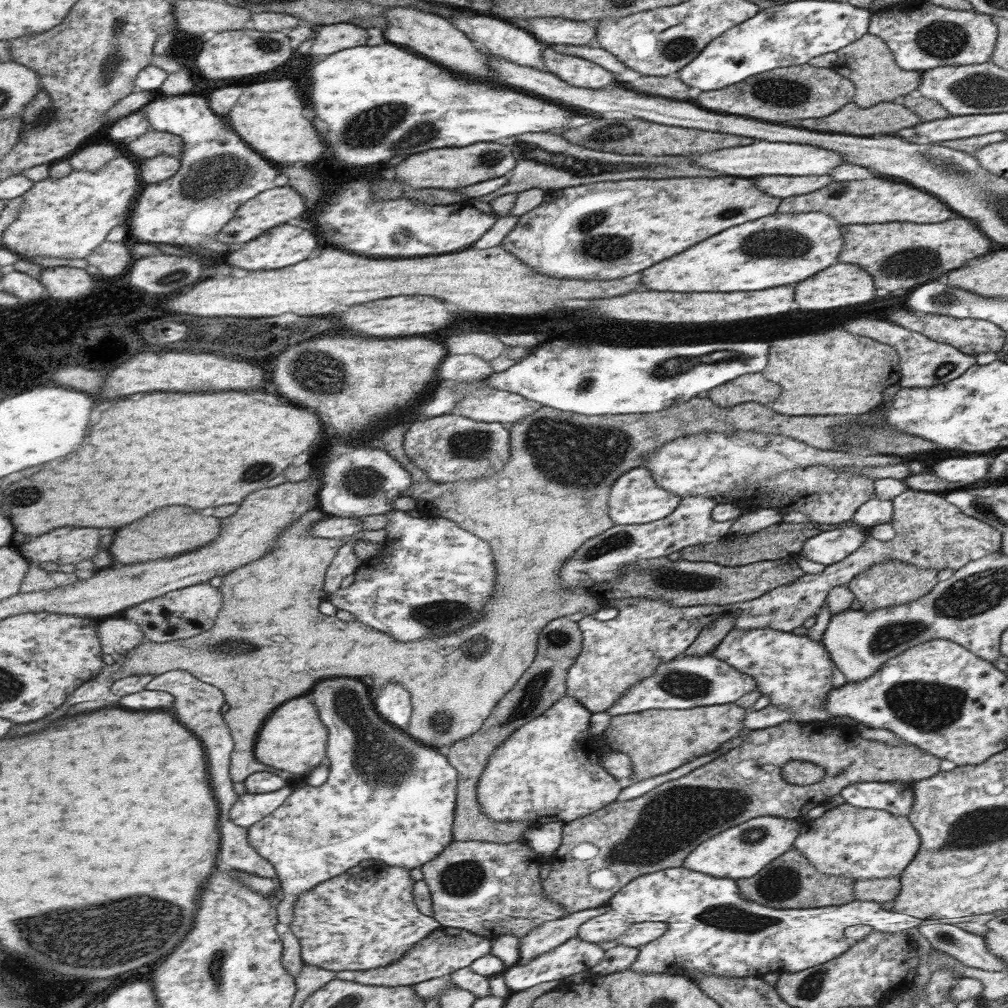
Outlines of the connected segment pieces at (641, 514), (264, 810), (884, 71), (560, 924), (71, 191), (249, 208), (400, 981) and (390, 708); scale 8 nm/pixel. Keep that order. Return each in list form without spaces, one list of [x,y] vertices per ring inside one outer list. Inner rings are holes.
[[[636,467],[620,475],[612,489],[608,493],[608,503],[610,504],[610,514],[612,522],[616,525],[640,525],[649,522],[659,521],[675,512],[680,502],[683,500],[680,495],[664,489],[656,483],[652,472],[646,467]]]
[[[292,783],[276,792],[266,792],[266,794],[246,792],[240,795],[238,802],[234,804],[232,820],[236,824],[249,829],[280,809],[292,796],[294,790],[295,786]]]
[[[866,33],[860,40],[837,50],[838,58],[830,67],[844,78],[856,84],[856,104],[870,108],[879,102],[890,102],[898,96],[906,96],[919,89],[923,74],[920,71],[907,71],[895,62],[895,57],[886,42],[879,36]]]
[[[600,905],[588,910],[579,910],[568,916],[543,922],[536,929],[530,930],[519,938],[522,965],[530,960],[560,946],[560,944],[577,936],[578,928],[583,922],[596,918],[606,912],[606,907]]]
[[[123,155],[112,160],[105,168],[94,172],[75,170],[70,176],[59,179],[49,176],[46,180],[38,181],[32,190],[26,192],[20,216],[14,225],[10,225],[4,231],[5,248],[29,257],[58,256],[58,258],[87,259],[100,244],[106,242],[106,238],[114,228],[130,223],[128,220],[134,213],[134,202],[144,193],[144,185],[144,180],[140,180],[138,164],[132,158]]]
[[[273,188],[267,190],[259,197],[254,198],[247,204],[242,205],[236,217],[220,231],[218,241],[224,244],[247,244],[250,241],[267,233],[270,229],[282,226],[290,222],[292,218],[302,218],[302,214],[308,210],[306,198],[300,196],[300,192],[296,192],[294,188]]]
[[[441,926],[424,941],[413,945],[408,953],[404,953],[403,957],[392,965],[372,970],[338,971],[338,979],[372,986],[414,986],[433,978],[447,978],[450,973],[462,967],[469,967],[487,954],[491,954],[491,939],[473,935],[467,930]]]
[[[395,682],[382,686],[375,700],[376,710],[386,722],[405,731],[408,728],[412,714],[412,696],[402,685]]]

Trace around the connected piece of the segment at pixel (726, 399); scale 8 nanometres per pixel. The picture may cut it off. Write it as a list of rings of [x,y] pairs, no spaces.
[[[746,373],[723,385],[710,389],[706,396],[717,406],[728,408],[744,402],[758,402],[766,405],[770,403],[770,401],[776,400],[776,397],[778,397],[780,393],[782,393],[780,386],[770,379],[767,379],[763,373]]]

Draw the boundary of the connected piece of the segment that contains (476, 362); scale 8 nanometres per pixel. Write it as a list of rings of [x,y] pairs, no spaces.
[[[449,354],[439,366],[439,379],[457,381],[482,381],[493,373],[487,360],[475,354]]]

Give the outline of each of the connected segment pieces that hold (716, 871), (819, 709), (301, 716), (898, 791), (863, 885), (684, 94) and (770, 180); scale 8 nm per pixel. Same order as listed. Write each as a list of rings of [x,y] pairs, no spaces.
[[[775,815],[753,818],[700,843],[688,853],[683,866],[716,878],[736,880],[754,877],[756,873],[762,872],[767,865],[770,865],[775,858],[782,857],[794,847],[796,837],[802,832],[804,823],[805,820],[802,818],[786,819]]]
[[[733,629],[712,655],[724,659],[724,662],[732,665],[736,671],[754,679],[757,691],[768,696],[772,706],[790,712],[792,721],[834,722],[834,716],[824,709],[828,692],[834,689],[834,665],[831,654],[822,642],[817,642],[809,636],[795,636],[791,632],[773,629]]]
[[[296,698],[286,702],[272,718],[266,722],[264,730],[260,733],[256,748],[256,756],[264,764],[268,764],[280,770],[287,770],[295,775],[296,780],[306,781],[310,773],[328,762],[328,738],[330,730],[322,722],[318,706],[312,704],[308,698]]]
[[[914,781],[856,782],[841,795],[856,808],[885,810],[896,816],[908,816],[915,804]]]
[[[901,877],[872,878],[868,880],[855,881],[855,900],[888,902],[895,900],[902,890]]]
[[[642,75],[631,84],[634,91],[642,92],[642,94],[660,94],[662,98],[688,100],[688,92],[690,92],[690,87],[675,75]]]
[[[762,176],[756,178],[755,185],[766,195],[784,200],[789,197],[803,196],[815,193],[828,184],[832,184],[832,177],[828,176],[803,176],[778,178],[778,176]]]

